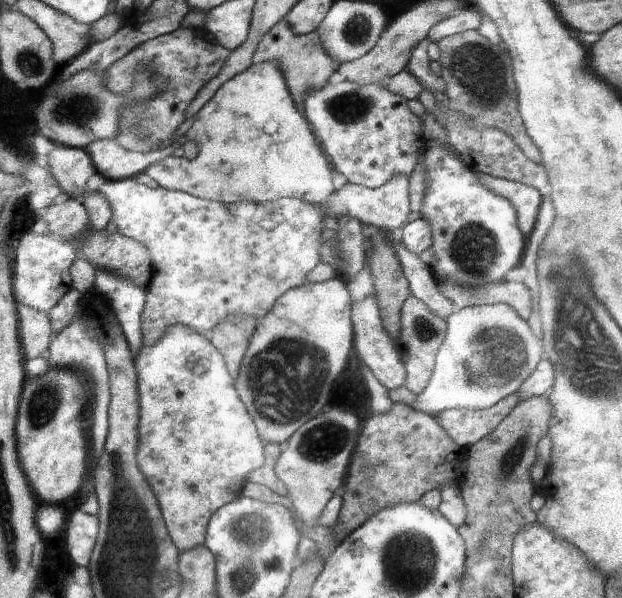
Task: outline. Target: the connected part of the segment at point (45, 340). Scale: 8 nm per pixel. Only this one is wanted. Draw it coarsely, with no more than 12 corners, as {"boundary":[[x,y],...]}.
{"boundary":[[20,303],[27,360],[42,356],[52,340],[48,313]]}

